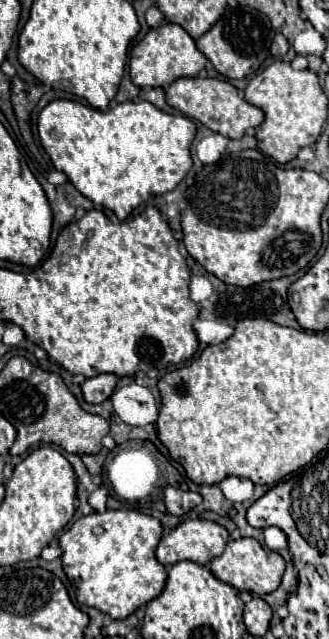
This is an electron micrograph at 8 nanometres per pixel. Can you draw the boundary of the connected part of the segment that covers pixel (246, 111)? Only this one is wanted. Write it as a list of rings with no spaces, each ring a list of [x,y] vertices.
[[[180,77],[180,79],[176,79],[176,81],[166,89],[166,103],[168,103],[170,107],[174,107],[176,111],[180,111],[182,115],[200,121],[200,123],[206,125],[208,129],[212,129],[212,131],[216,131],[216,133],[228,137],[228,139],[240,139],[248,129],[254,129],[254,127],[258,127],[258,125],[264,121],[264,113],[262,113],[258,107],[246,103],[246,101],[238,95],[238,89],[236,89],[230,81],[224,81],[224,79]]]

